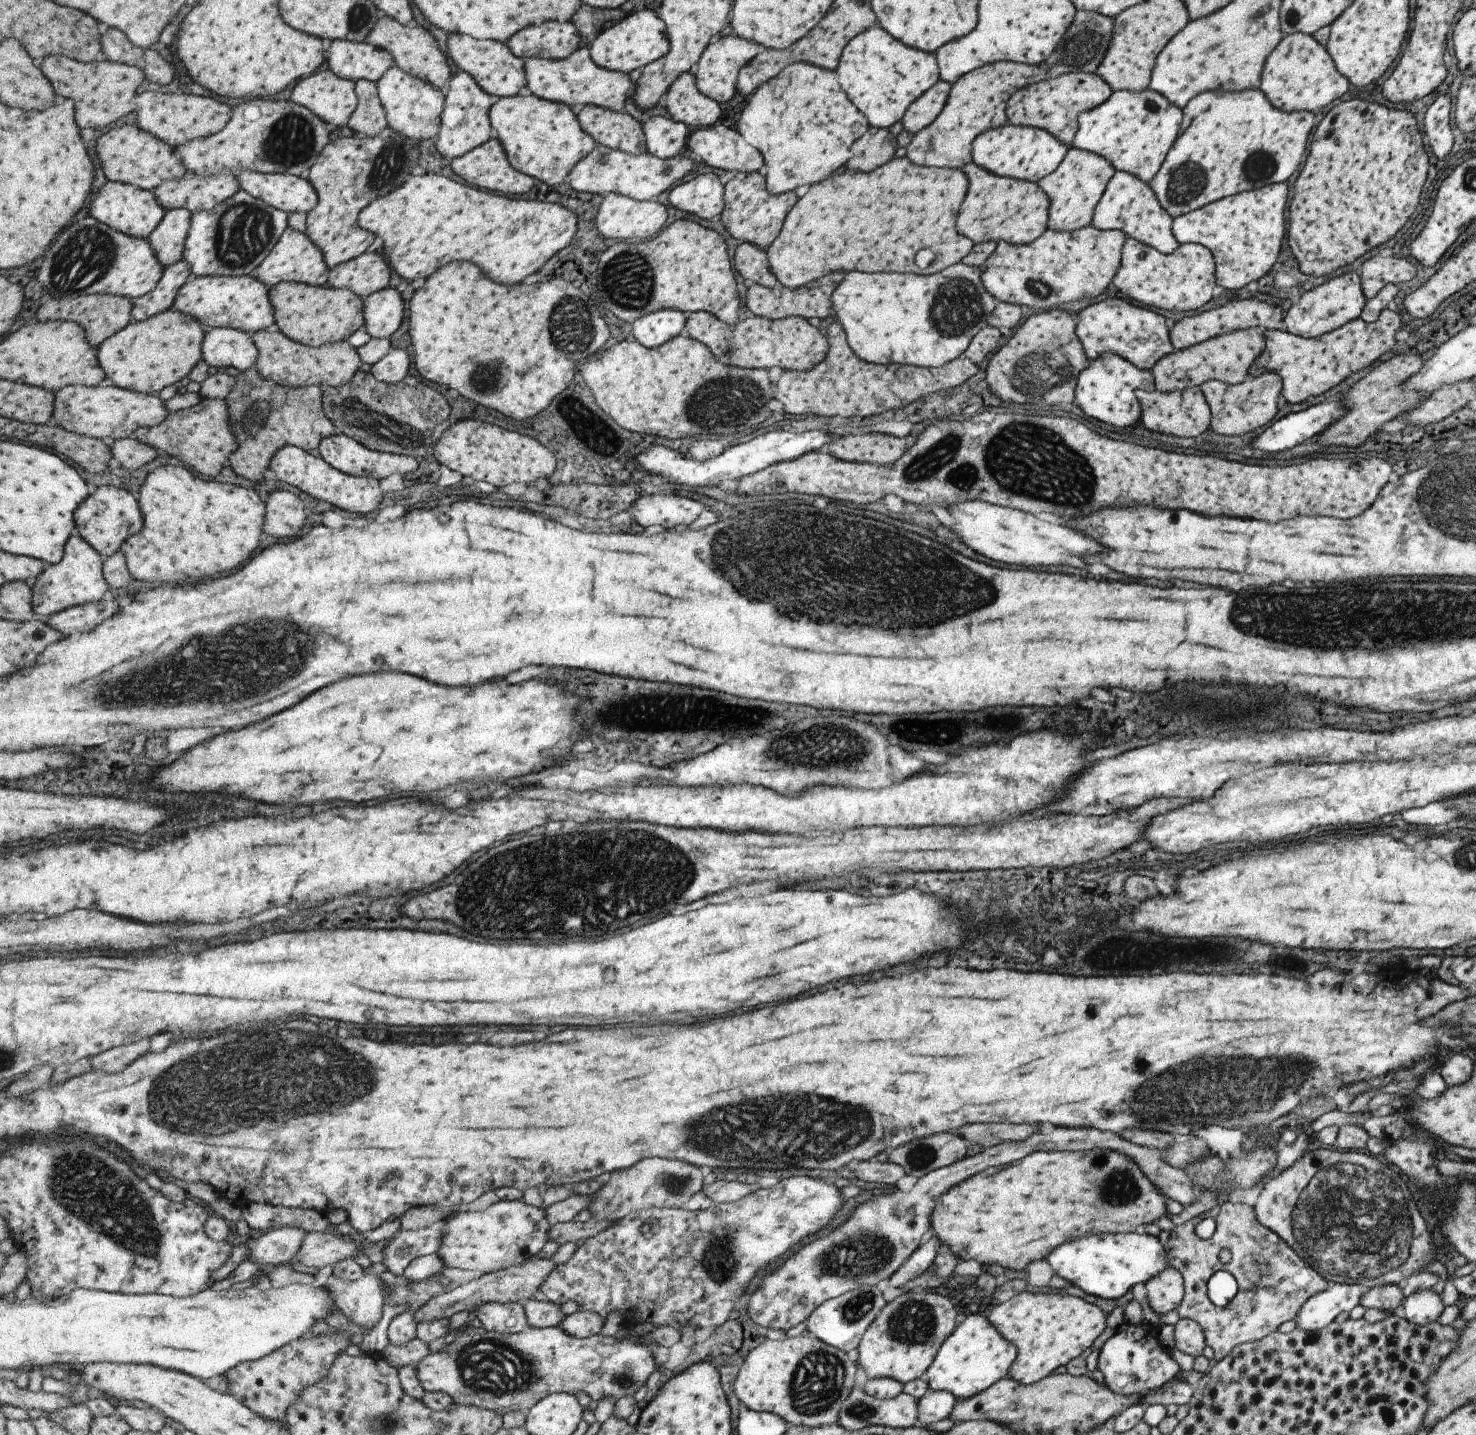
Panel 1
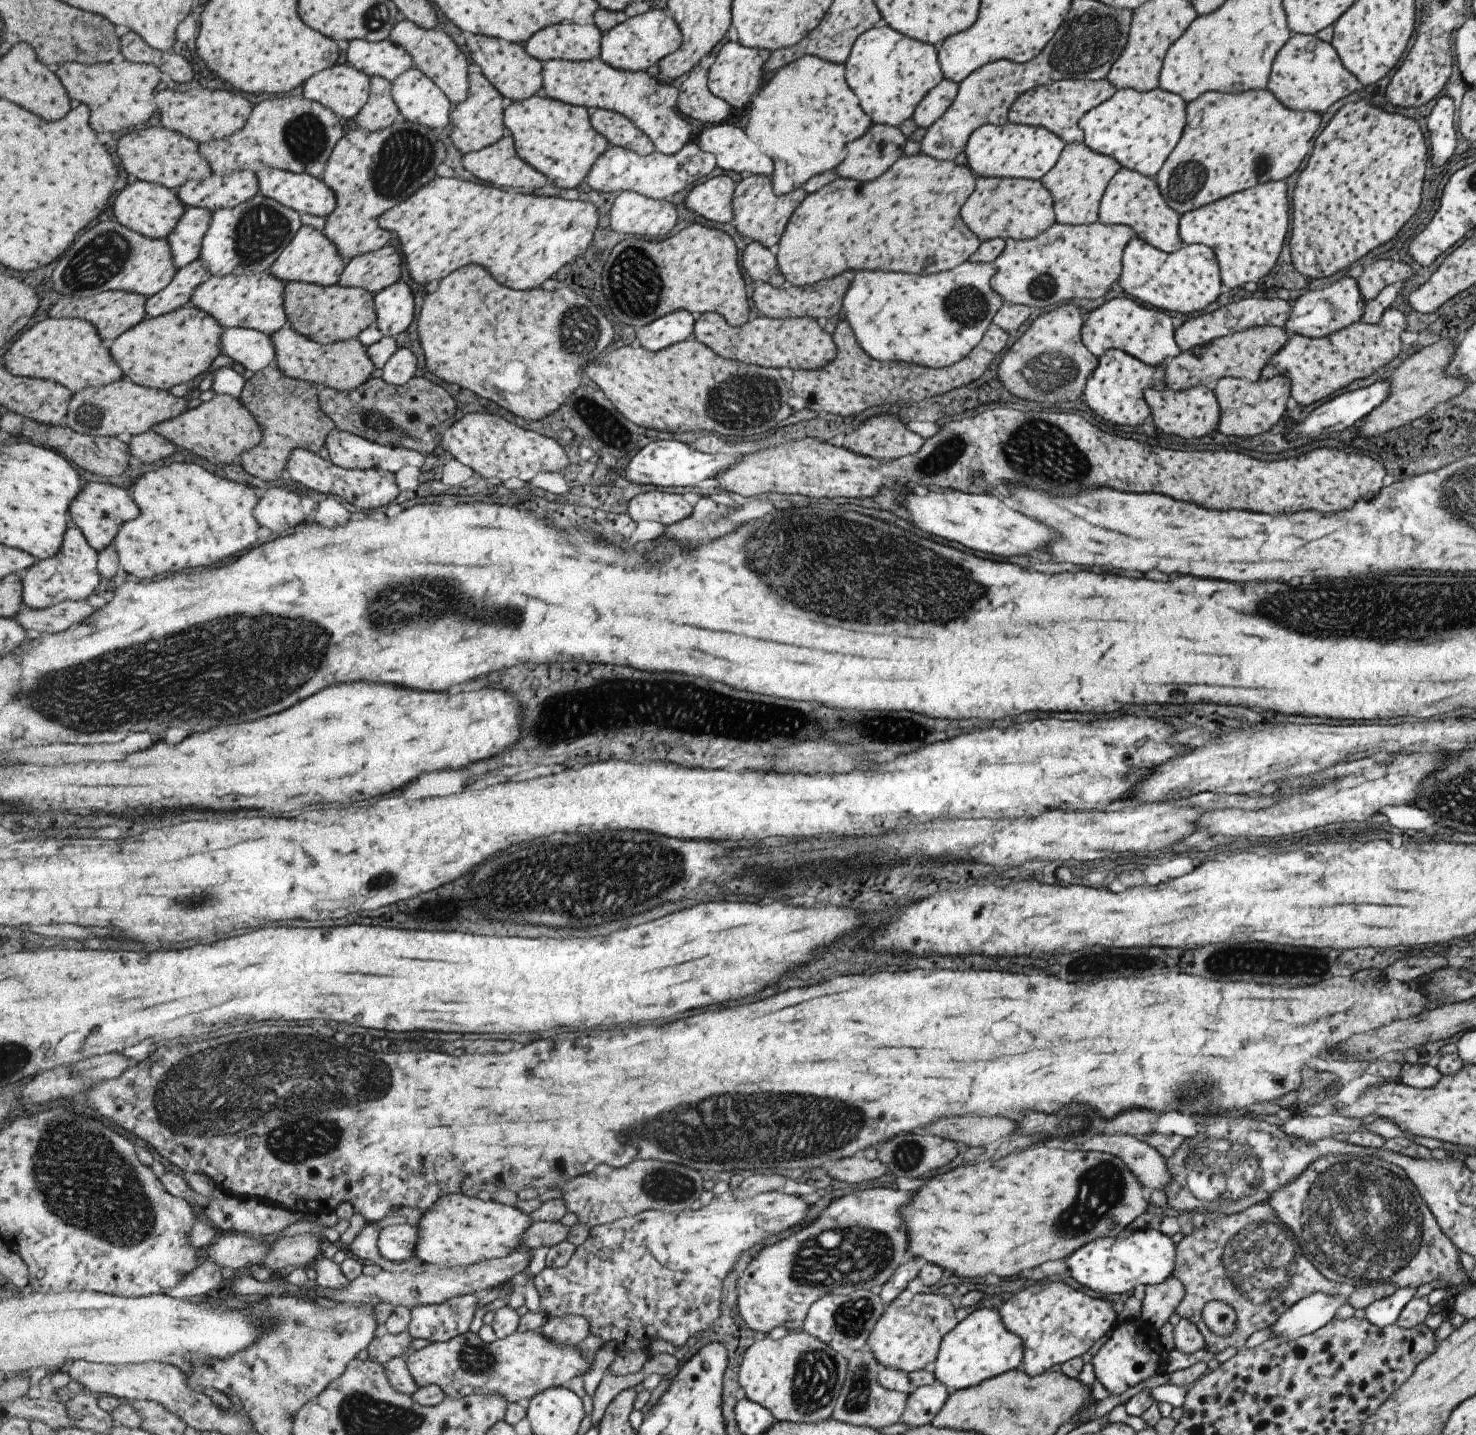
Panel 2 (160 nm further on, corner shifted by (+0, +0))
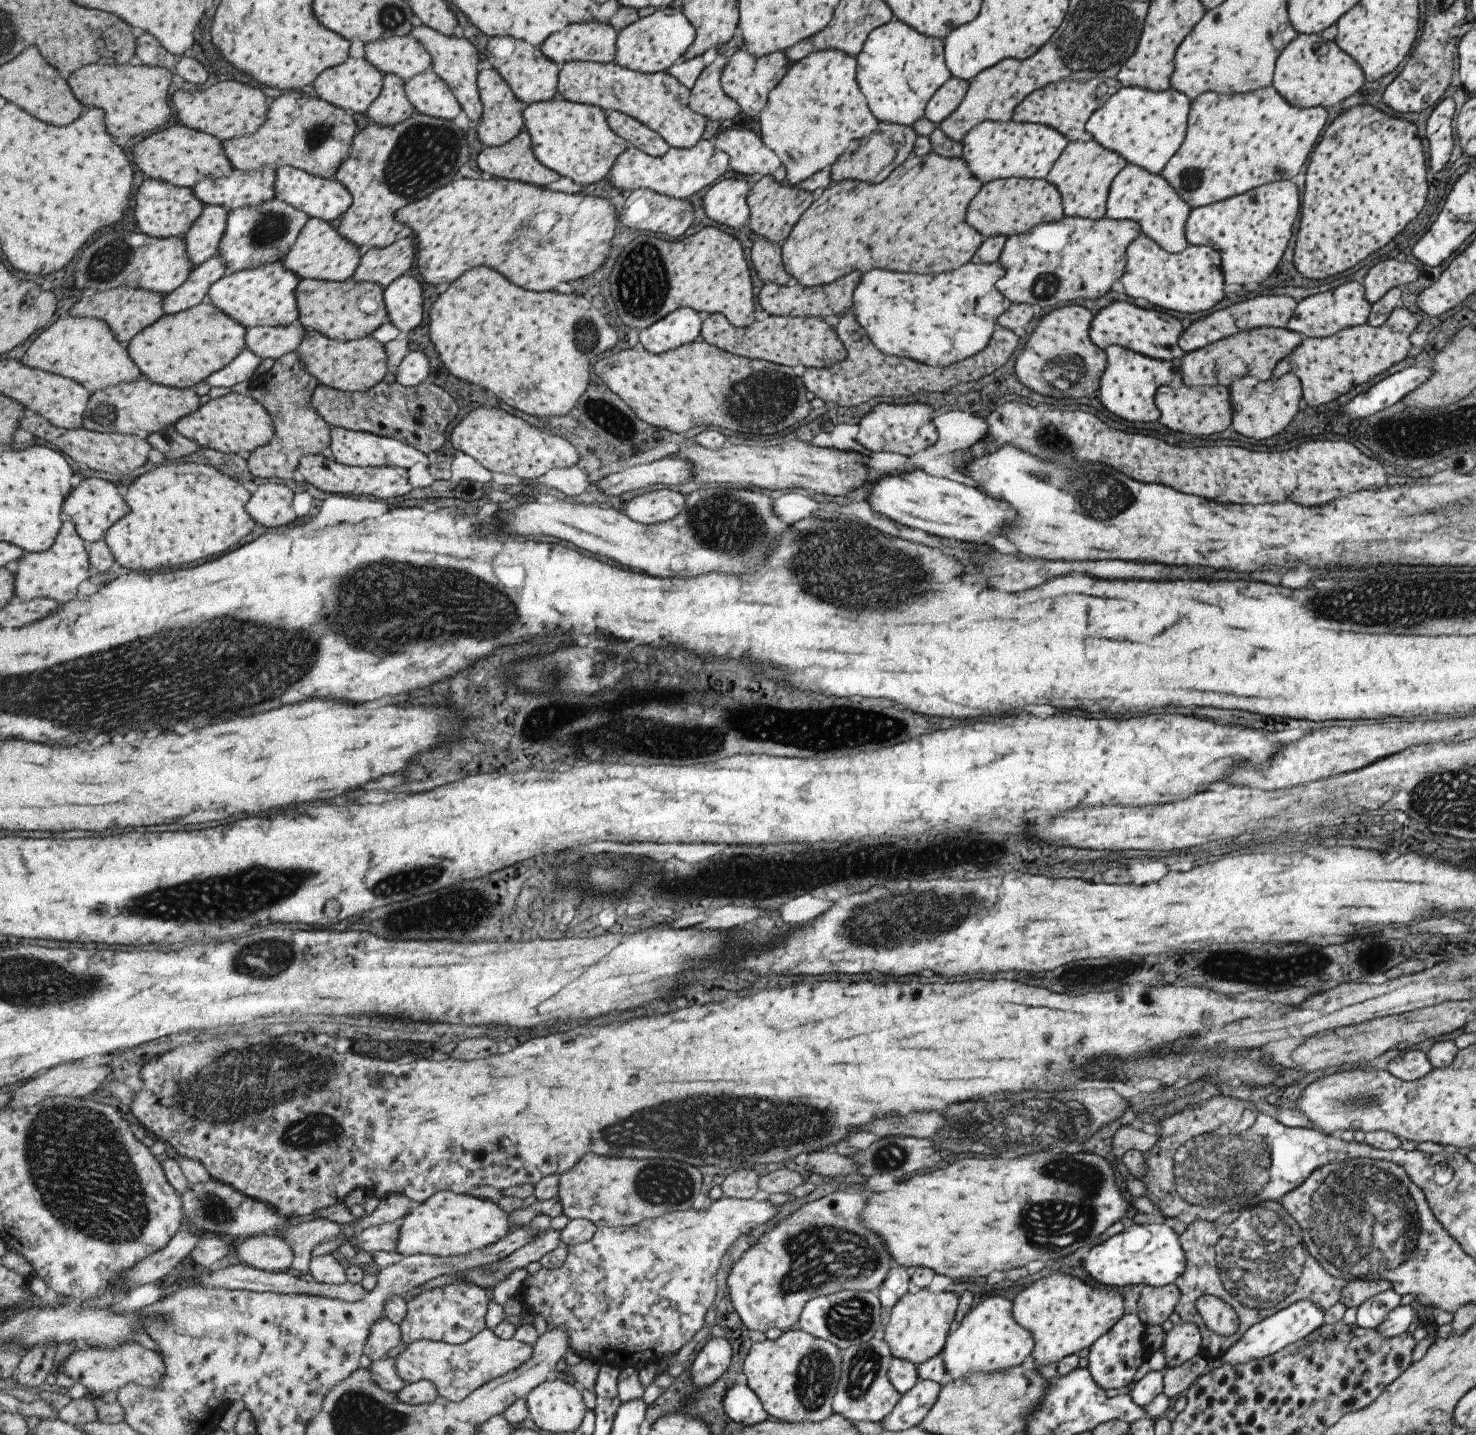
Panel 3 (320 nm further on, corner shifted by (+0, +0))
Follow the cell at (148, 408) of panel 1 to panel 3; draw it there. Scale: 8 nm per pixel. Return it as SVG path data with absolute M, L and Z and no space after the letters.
M141 376L133 382L117 384L92 394L88 413L84 416L86 429L101 433L147 436L163 428L174 427L179 420L193 415L201 408L201 398L192 389L179 389L157 384Z

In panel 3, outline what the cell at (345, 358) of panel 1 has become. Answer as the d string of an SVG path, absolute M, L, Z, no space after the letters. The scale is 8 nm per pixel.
M307 329L305 339L297 353L305 368L318 379L319 384L340 391L366 392L385 380L387 372L390 372L387 366L387 358L389 358L387 348L371 335L355 341L341 342Z

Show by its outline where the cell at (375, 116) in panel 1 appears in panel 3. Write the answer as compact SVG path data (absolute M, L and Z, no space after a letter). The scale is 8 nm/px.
M388 73L384 79L384 91L373 102L366 116L375 124L394 126L409 120L417 114L415 106L409 102L405 84L399 76Z

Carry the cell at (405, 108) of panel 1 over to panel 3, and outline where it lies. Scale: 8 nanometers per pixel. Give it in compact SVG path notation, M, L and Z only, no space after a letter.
M433 69L407 81L405 92L419 114L452 121L464 111L456 94Z

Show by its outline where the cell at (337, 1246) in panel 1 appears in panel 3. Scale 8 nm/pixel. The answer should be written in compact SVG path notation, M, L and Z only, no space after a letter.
M261 1235L235 1241L241 1263L268 1272L288 1272L295 1261L293 1246L280 1235Z

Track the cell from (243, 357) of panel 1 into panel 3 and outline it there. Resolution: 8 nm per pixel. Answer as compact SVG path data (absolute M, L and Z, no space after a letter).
M302 324L288 327L254 327L247 330L245 344L261 360L266 358L277 361L281 356L297 352L305 339L307 329Z

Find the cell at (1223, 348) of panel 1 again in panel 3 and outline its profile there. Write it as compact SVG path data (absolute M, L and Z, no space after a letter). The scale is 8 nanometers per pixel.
M1256 327L1234 333L1232 336L1211 342L1198 350L1185 353L1182 358L1179 358L1181 385L1227 387L1231 380L1245 376L1253 376L1259 381L1270 380L1275 364L1296 348L1302 339L1303 337L1297 332L1276 327Z

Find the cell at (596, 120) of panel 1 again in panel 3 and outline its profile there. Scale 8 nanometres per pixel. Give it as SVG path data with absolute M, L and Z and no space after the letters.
M618 111L607 112L607 122L612 132L622 140L628 142L629 146L640 149L649 156L664 156L669 151L669 146L659 133L653 132L647 125L633 120Z

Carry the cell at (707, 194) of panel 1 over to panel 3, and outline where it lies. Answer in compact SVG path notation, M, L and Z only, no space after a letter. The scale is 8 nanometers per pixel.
M725 178L705 192L701 206L707 218L713 222L737 228L745 224L749 218L749 208L745 202L747 192L749 186L745 180Z

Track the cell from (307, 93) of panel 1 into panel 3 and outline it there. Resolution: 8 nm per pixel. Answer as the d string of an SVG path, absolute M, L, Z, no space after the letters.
M365 57L349 58L344 64L325 70L312 85L313 94L352 113L366 114L369 108L372 107L373 102L384 91L384 79L384 73L369 63L369 60L366 60Z

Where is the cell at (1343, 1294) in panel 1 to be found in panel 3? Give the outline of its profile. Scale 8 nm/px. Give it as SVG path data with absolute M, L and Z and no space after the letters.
M1301 1300L1294 1304L1288 1305L1287 1308L1279 1309L1273 1312L1272 1316L1258 1324L1253 1324L1240 1340L1237 1340L1233 1346L1226 1350L1220 1357L1221 1365L1241 1364L1247 1360L1255 1360L1272 1356L1275 1352L1281 1350L1285 1346L1302 1340L1308 1336L1313 1330L1320 1328L1323 1323L1325 1311L1321 1310L1317 1304L1313 1304L1311 1300Z

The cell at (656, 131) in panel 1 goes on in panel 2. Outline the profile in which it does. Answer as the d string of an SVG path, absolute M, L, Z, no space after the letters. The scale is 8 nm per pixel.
M601 58L588 61L551 59L543 64L547 96L590 110L609 109L621 113L649 137L657 152L664 155L676 153L690 141L692 126L677 113L678 88L673 87L671 82L662 83L647 71L614 69Z

